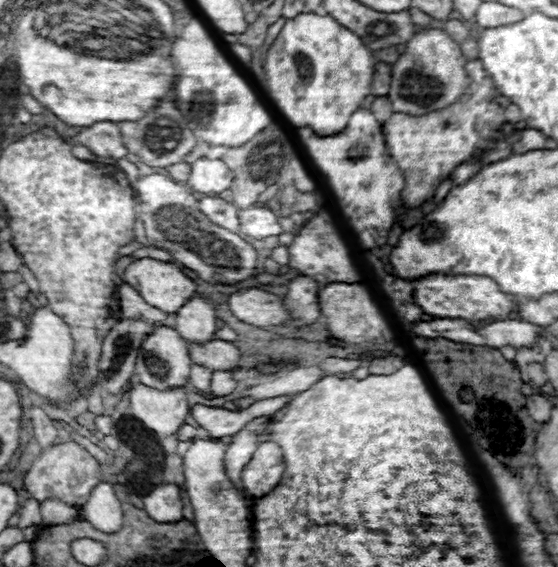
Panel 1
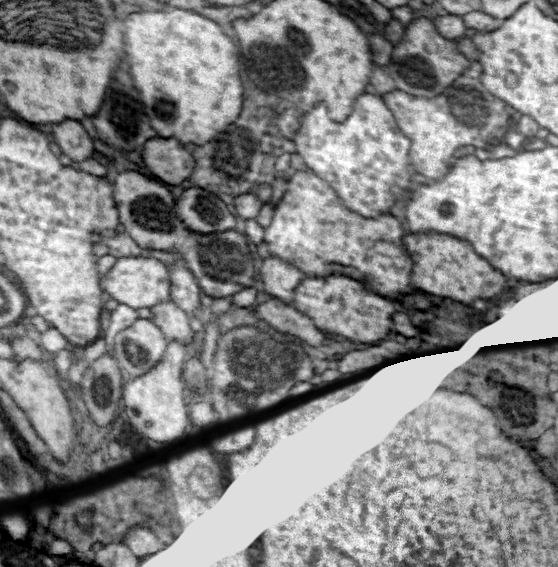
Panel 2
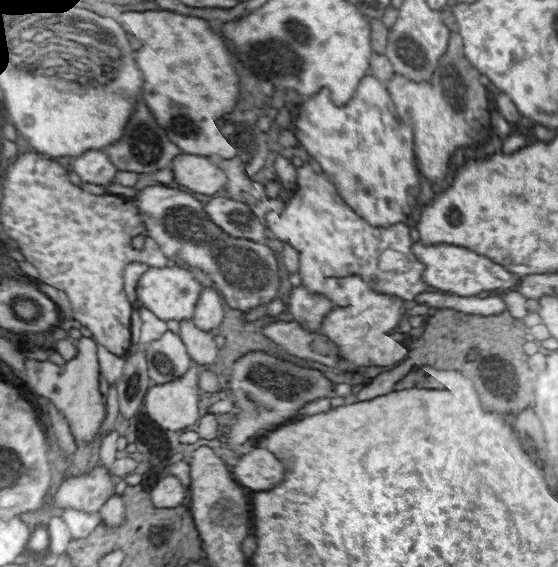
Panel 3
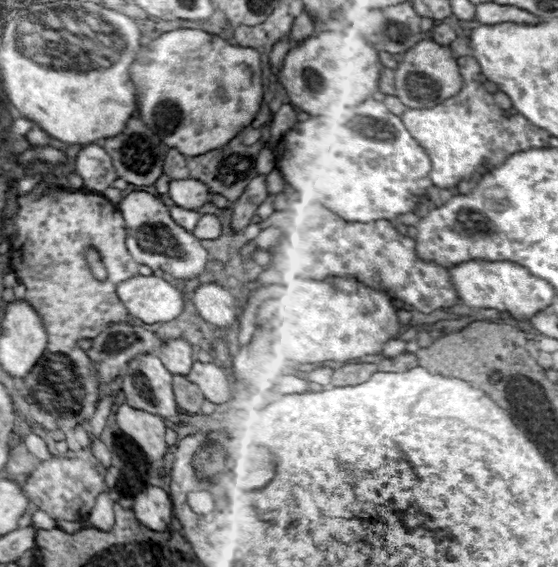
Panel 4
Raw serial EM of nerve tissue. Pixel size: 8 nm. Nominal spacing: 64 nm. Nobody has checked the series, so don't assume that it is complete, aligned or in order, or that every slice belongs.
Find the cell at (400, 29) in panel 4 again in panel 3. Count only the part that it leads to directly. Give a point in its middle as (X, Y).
(371, 0)

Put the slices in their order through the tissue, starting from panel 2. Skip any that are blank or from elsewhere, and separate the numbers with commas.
2, 3, 1, 4

